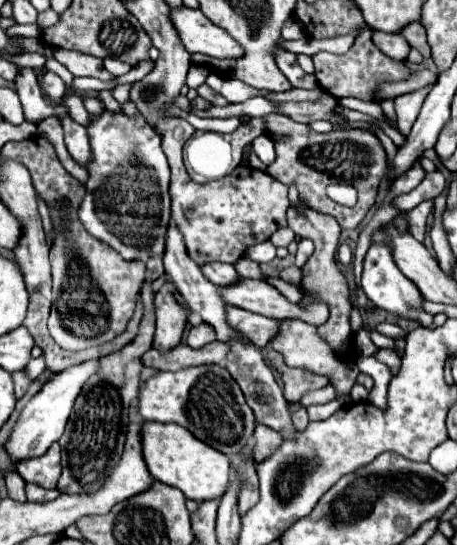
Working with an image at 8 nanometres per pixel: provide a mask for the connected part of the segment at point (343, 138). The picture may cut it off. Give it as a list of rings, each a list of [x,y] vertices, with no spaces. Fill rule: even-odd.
[[[264,115],[266,119],[266,135],[274,141],[276,161],[266,167],[266,173],[284,183],[296,185],[298,197],[314,211],[332,215],[342,229],[356,229],[370,207],[376,201],[380,179],[386,175],[386,151],[378,137],[370,131],[338,127],[332,133],[316,133],[310,125],[296,123],[286,115]],[[330,183],[350,183],[358,191],[356,207],[342,207],[326,197],[326,187]]]

